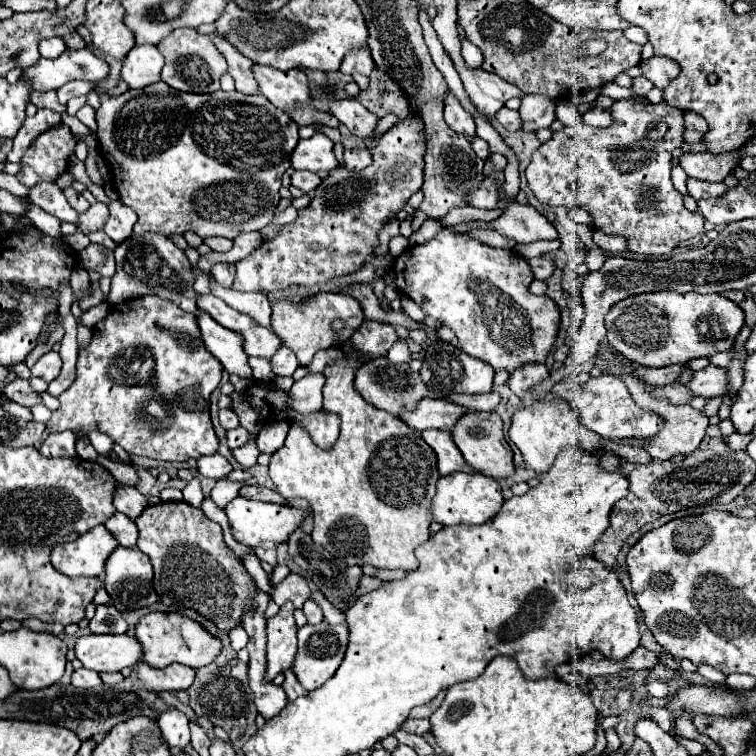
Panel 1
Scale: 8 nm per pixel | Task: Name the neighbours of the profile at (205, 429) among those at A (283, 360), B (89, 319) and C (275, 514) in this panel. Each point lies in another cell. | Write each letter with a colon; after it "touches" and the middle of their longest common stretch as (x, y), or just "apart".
A: apart
B: touches (102, 317)
C: apart

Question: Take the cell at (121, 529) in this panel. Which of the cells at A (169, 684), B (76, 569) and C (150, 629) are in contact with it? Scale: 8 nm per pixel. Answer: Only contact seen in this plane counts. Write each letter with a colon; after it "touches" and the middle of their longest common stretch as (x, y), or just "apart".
A: apart
B: touches (111, 534)
C: apart

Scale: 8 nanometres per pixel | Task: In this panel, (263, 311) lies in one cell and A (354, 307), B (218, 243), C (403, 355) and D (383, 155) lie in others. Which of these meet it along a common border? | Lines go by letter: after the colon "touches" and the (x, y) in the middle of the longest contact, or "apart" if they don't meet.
A: touches (270, 314)
B: apart
C: apart
D: touches (248, 291)

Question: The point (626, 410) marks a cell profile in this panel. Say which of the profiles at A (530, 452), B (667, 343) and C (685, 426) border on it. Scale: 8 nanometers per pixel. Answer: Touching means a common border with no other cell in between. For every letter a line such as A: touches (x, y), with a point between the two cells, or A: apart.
A: touches (583, 423)
B: apart
C: touches (635, 403)

